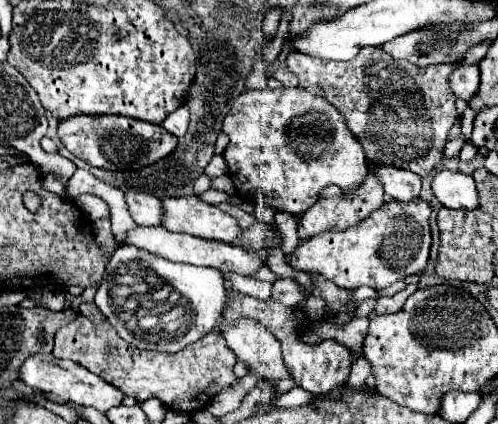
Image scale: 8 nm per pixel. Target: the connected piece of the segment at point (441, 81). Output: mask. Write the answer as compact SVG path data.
M369 46L357 54L357 58L349 62L333 62L333 60L321 60L313 58L301 52L287 54L287 66L291 72L297 74L299 84L313 92L321 94L329 104L333 104L345 118L349 130L357 136L361 142L365 156L371 164L391 164L403 170L411 170L419 176L427 176L439 162L441 152L445 148L445 138L453 122L457 120L455 110L455 94L449 88L449 74L453 72L453 66L449 64L433 64L427 68L413 66L411 62L401 62L395 58L389 58L381 48Z

